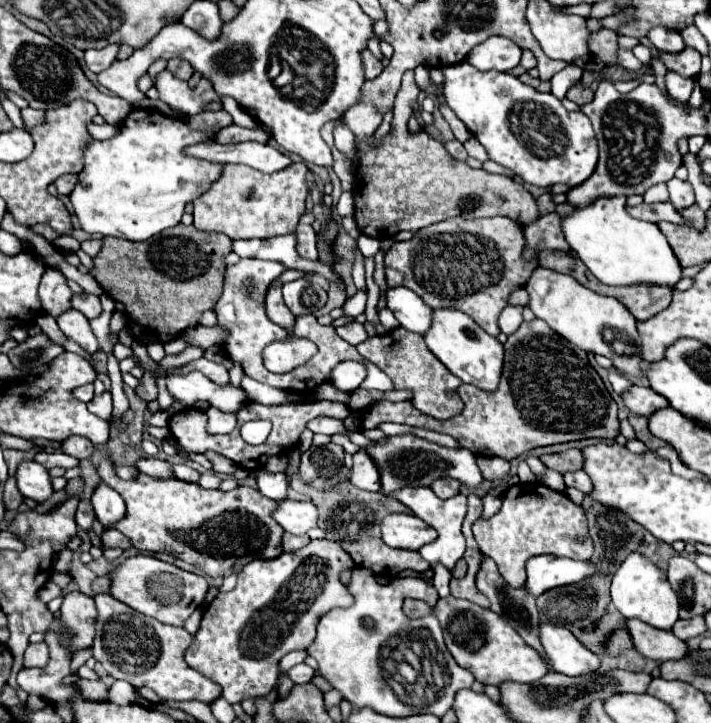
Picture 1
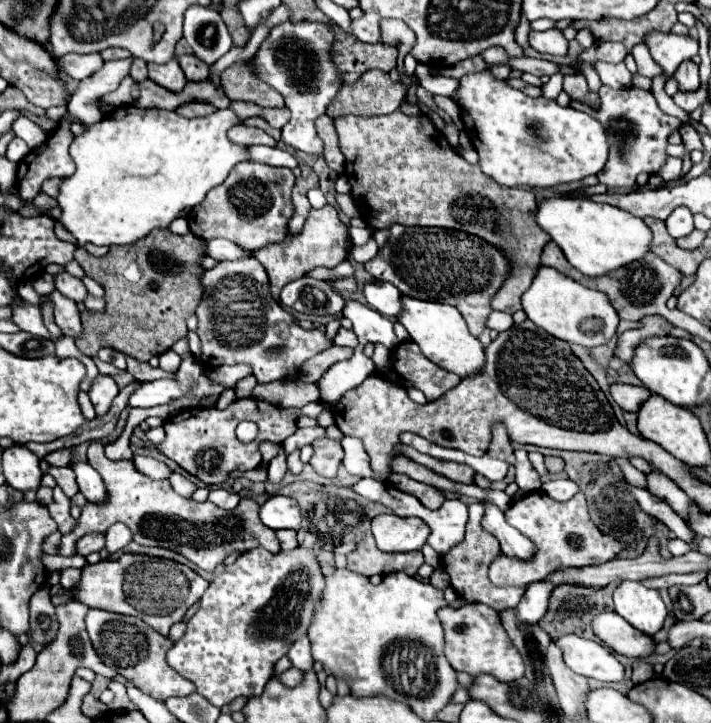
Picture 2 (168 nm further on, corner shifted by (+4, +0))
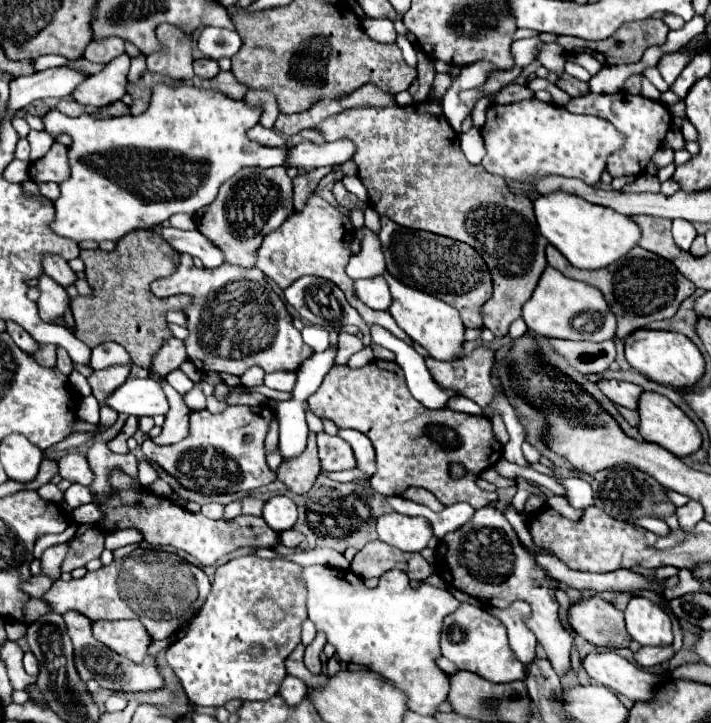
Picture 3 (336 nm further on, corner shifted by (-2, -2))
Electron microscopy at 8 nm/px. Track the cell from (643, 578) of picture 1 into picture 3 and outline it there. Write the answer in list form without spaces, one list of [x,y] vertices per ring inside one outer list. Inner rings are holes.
[[[632,596],[626,606],[626,630],[642,646],[672,642],[672,618],[644,596]]]

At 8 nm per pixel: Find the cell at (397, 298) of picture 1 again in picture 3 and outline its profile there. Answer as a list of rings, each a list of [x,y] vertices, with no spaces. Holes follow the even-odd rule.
[[[384,276],[356,280],[354,288],[356,288],[356,296],[374,310],[388,310],[392,306],[392,296],[390,296],[388,282]]]

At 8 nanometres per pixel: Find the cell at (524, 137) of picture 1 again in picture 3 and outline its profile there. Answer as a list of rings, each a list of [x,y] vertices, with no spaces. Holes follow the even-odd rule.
[[[538,98],[512,104],[492,104],[486,110],[486,122],[480,134],[486,146],[482,166],[494,176],[532,182],[556,174],[564,178],[580,178],[590,186],[600,182],[608,156],[618,152],[626,138],[604,118],[572,114],[562,106],[546,104]]]

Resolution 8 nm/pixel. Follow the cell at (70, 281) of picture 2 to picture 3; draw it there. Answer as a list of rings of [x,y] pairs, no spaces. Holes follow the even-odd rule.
[[[44,256],[44,274],[64,288],[76,284],[76,274],[66,260],[60,260],[60,256]]]

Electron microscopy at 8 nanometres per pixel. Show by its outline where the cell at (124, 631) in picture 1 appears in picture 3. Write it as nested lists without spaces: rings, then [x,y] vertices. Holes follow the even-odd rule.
[[[96,620],[92,624],[92,634],[110,650],[136,664],[142,664],[144,658],[150,656],[148,648],[152,638],[140,620]]]

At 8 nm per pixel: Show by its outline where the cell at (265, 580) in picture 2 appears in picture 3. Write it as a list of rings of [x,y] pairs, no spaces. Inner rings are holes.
[[[240,556],[240,558],[234,558],[222,566],[218,566],[216,574],[214,574],[214,582],[212,582],[212,590],[208,594],[208,600],[202,604],[202,608],[198,610],[198,614],[194,616],[194,620],[190,622],[190,628],[186,632],[184,638],[180,638],[178,642],[170,644],[166,648],[166,660],[170,664],[170,668],[174,670],[174,674],[178,676],[186,696],[190,702],[194,702],[196,706],[224,706],[228,700],[268,700],[272,698],[278,690],[280,690],[280,684],[286,676],[286,670],[284,670],[284,660],[288,658],[288,654],[300,644],[300,630],[302,630],[302,622],[308,618],[306,616],[306,584],[302,580],[302,566],[296,564],[296,562],[290,562],[286,558],[274,558],[274,560],[266,560],[266,558],[258,558],[258,556]],[[250,646],[262,646],[264,652],[260,656],[252,656],[250,654]]]

